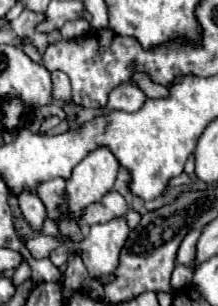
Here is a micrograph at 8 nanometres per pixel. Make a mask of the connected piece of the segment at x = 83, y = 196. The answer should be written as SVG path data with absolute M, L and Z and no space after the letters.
M97 146L91 150L71 172L67 180L69 204L79 212L87 204L99 200L99 196L107 194L113 188L115 176L119 170L119 162L115 154L107 146Z

